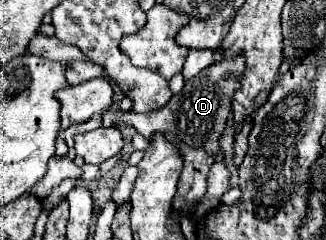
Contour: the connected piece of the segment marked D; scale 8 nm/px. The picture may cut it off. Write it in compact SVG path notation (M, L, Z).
M242 54L224 58L216 64L210 64L208 68L204 68L198 76L186 80L182 92L174 94L172 100L164 108L158 108L156 112L136 114L132 110L128 110L128 112L108 110L102 116L102 126L112 126L114 122L120 122L120 124L124 122L124 124L134 126L146 138L150 138L154 132L160 132L180 150L180 154L184 156L184 170L178 180L178 190L174 196L172 216L176 216L176 218L186 216L192 222L196 220L194 208L206 194L208 172L216 160L216 152L220 152L218 140L226 128L226 120L232 110L232 96L234 96L236 88L240 88L240 76L242 76L244 68L246 68L246 60Z

